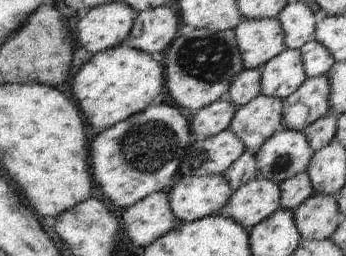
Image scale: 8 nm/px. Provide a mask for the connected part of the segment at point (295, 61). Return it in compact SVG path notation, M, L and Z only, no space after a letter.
M300 49L285 50L261 69L260 94L275 99L286 100L307 79Z

